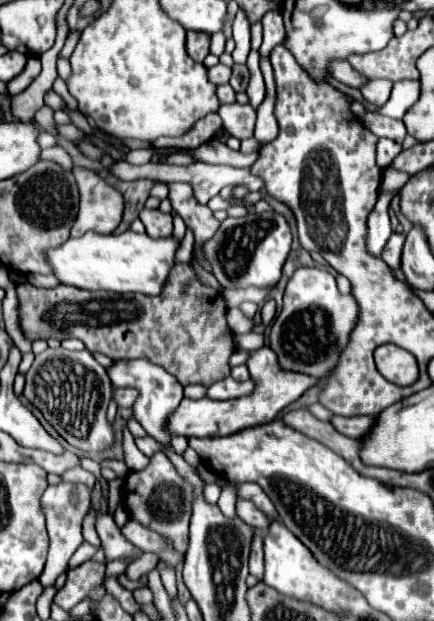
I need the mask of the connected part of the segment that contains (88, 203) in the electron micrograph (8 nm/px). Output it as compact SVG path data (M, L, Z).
M74 167L72 173L80 187L80 211L72 227L72 237L82 237L90 229L106 235L112 233L122 221L122 193L104 183L90 169Z

